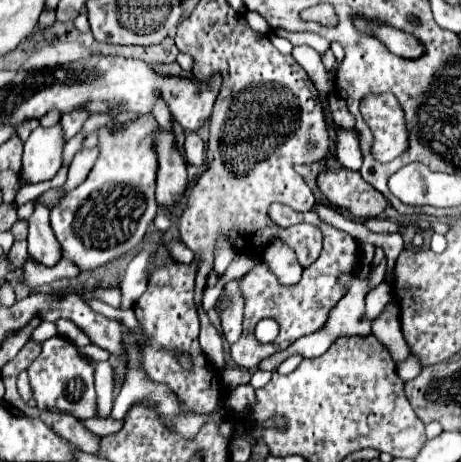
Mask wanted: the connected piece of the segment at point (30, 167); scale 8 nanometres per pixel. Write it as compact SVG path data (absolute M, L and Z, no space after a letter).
M38 127L24 143L22 169L18 173L20 187L40 181L50 181L62 165L62 131L60 127Z

